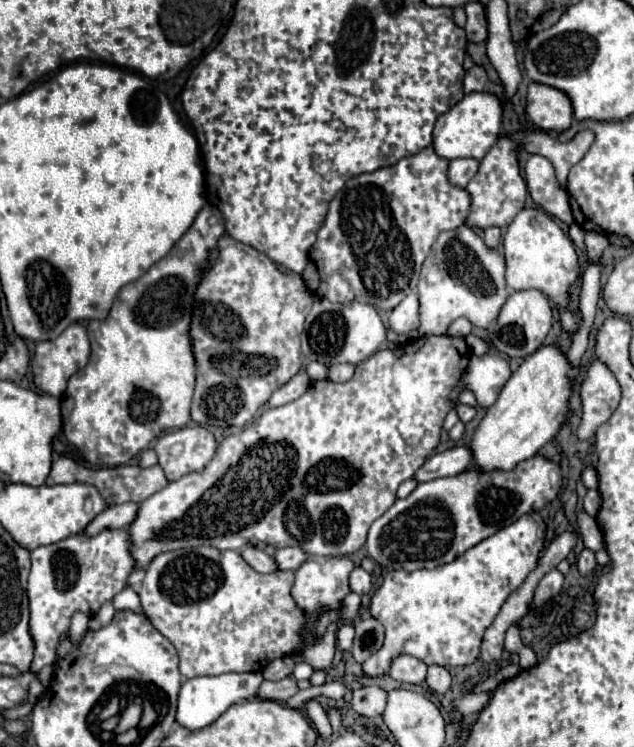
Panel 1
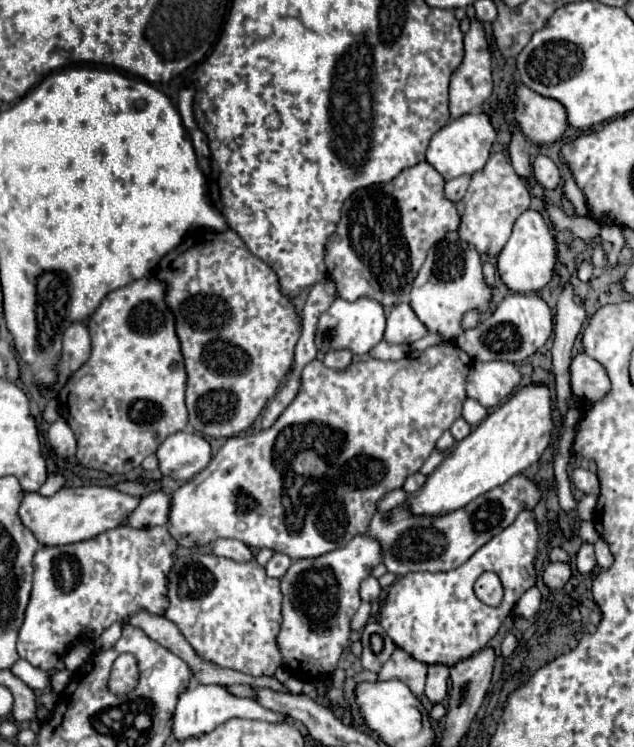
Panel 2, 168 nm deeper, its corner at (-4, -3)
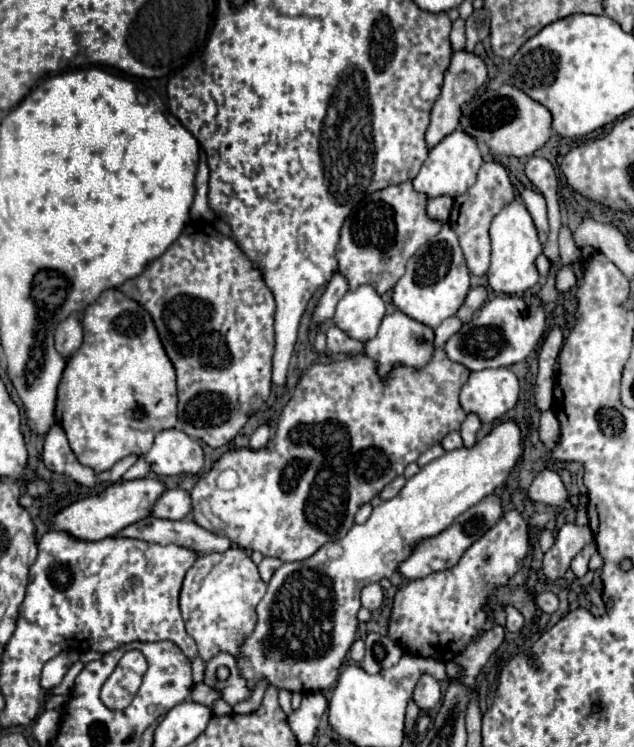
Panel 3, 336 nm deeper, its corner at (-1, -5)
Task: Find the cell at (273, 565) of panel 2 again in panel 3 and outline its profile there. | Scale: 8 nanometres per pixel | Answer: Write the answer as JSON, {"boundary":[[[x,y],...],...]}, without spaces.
{"boundary":[[[264,558],[260,564],[258,564],[258,572],[262,576],[264,582],[268,582],[272,578],[272,574],[282,566],[282,562],[278,558]]]}

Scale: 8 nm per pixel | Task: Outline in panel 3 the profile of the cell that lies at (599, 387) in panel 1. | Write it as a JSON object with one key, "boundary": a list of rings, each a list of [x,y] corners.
{"boundary":[[[512,200],[504,206],[490,224],[490,242],[492,242],[492,264],[488,268],[488,286],[500,294],[524,294],[538,282],[536,258],[542,254],[542,244],[536,234],[530,212],[520,200]]]}

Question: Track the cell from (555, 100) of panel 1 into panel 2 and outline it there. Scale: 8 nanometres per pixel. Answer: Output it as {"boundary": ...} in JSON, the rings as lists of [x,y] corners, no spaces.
{"boundary":[[[525,84],[517,86],[513,116],[525,138],[537,144],[557,142],[567,128],[565,106],[553,98],[529,90]]]}

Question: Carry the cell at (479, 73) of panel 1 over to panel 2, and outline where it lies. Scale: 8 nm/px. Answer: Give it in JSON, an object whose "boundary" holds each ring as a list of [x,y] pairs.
{"boundary":[[[467,6],[467,16],[471,20],[469,32],[465,34],[465,58],[463,64],[455,70],[453,78],[451,78],[451,88],[449,88],[449,96],[451,96],[451,118],[459,118],[467,112],[471,112],[473,108],[481,106],[493,92],[493,78],[491,78],[491,54],[489,54],[489,44],[485,38],[485,30],[483,24],[477,20],[475,16],[475,8]]]}

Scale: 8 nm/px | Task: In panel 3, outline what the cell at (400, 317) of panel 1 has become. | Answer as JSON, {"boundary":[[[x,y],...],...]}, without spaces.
{"boundary":[[[392,312],[388,316],[384,316],[378,334],[364,342],[364,354],[368,358],[372,358],[374,362],[378,362],[378,376],[382,380],[386,380],[386,376],[392,372],[392,368],[396,364],[402,366],[410,366],[410,368],[424,368],[434,354],[436,346],[434,346],[434,330],[428,328],[426,324],[420,324],[416,320],[412,320],[410,316],[402,314],[402,312]]]}

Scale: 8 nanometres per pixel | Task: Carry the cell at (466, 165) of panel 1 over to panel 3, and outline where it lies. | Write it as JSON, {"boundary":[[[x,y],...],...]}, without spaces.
{"boundary":[[[438,196],[436,200],[428,200],[426,216],[436,220],[436,222],[448,222],[450,208],[452,208],[452,198],[450,196]]]}

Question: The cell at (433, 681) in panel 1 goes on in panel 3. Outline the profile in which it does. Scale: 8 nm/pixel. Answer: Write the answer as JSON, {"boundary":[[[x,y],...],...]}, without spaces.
{"boundary":[[[430,674],[420,676],[420,680],[416,684],[416,690],[412,694],[412,700],[418,704],[418,708],[422,712],[428,712],[440,702],[440,698],[442,698],[442,690],[440,690],[438,680],[432,678]]]}

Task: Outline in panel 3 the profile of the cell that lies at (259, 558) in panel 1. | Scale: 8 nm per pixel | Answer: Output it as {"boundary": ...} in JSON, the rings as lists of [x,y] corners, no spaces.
{"boundary":[[[148,516],[136,524],[126,526],[116,536],[122,538],[138,538],[154,544],[180,544],[184,548],[192,548],[198,554],[208,552],[226,552],[232,542],[222,534],[214,534],[192,522],[184,520],[162,520],[156,516]]]}

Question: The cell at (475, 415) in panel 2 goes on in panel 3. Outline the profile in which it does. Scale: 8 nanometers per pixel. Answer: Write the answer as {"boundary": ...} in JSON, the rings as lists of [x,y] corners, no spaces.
{"boundary":[[[468,414],[466,420],[464,420],[464,424],[462,424],[462,428],[460,428],[460,436],[462,436],[466,448],[472,448],[472,446],[476,444],[476,434],[478,434],[478,430],[480,430],[480,420],[478,420],[478,416]]]}

